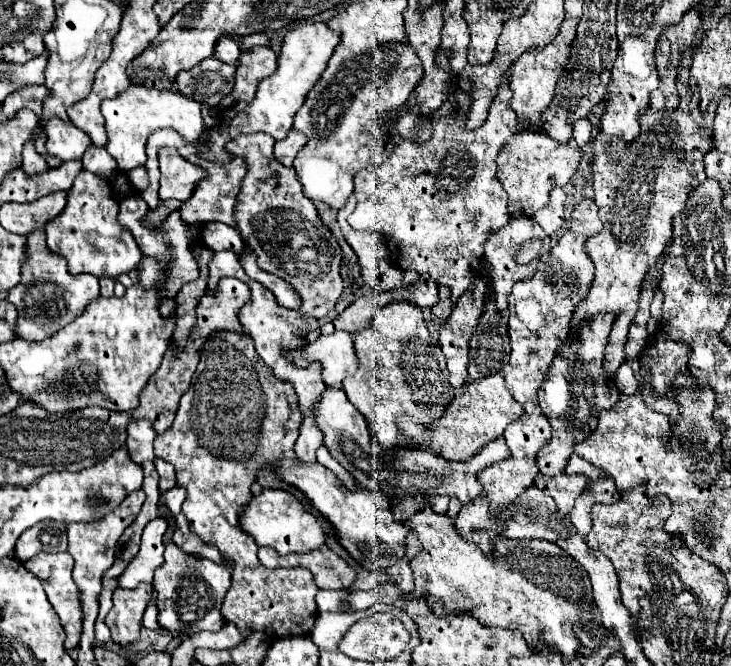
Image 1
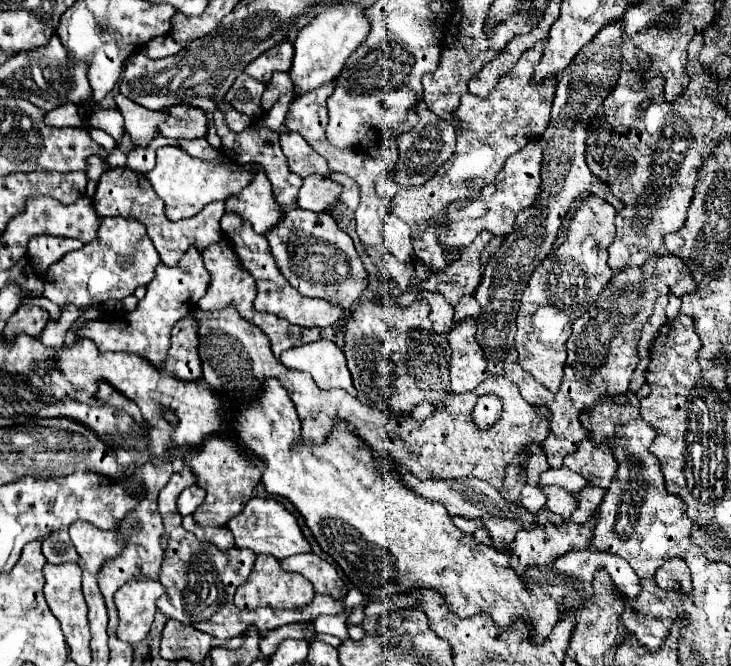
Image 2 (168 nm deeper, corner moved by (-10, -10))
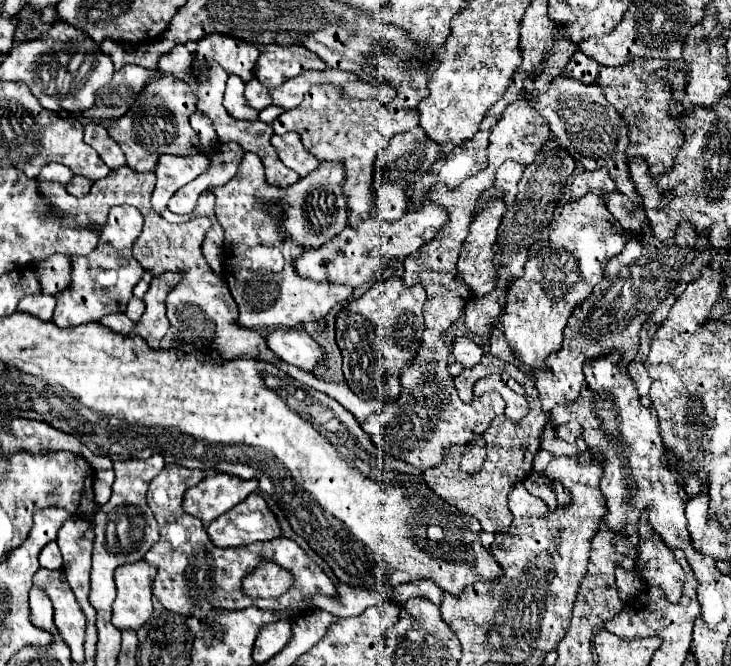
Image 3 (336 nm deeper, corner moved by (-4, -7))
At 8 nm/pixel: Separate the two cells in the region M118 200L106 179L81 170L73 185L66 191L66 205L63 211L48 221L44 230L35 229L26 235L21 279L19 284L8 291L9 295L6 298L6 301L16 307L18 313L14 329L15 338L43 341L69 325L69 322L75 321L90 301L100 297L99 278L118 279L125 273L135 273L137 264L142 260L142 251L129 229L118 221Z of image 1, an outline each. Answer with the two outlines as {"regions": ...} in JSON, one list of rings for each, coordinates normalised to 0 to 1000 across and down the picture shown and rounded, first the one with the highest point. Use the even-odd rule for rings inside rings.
{"regions":[[[[111,255],[90,287],[86,317],[62,336],[63,366],[90,389],[97,413],[123,410],[133,417],[161,419],[171,410],[185,410],[194,377],[176,344],[161,332],[161,300],[145,269]]],[[[48,344],[36,353],[33,381],[29,419],[26,426],[11,437],[8,452],[18,456],[25,470],[19,494],[21,508],[59,512],[94,488],[94,483],[103,482],[123,452],[137,446],[137,419],[123,410],[97,413],[90,389],[73,378],[63,366],[63,351],[57,344]]]]}

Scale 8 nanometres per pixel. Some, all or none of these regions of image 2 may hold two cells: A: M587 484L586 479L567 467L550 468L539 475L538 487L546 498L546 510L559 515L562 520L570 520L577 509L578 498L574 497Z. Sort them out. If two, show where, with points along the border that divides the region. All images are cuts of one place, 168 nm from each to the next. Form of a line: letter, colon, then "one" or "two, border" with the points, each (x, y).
A: two, border (542, 488), (554, 484), (561, 486), (573, 495)

